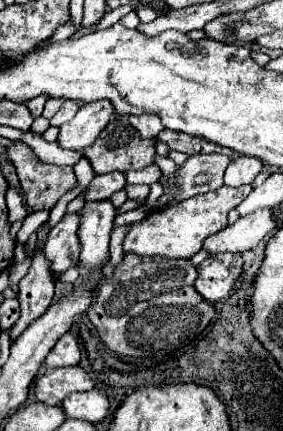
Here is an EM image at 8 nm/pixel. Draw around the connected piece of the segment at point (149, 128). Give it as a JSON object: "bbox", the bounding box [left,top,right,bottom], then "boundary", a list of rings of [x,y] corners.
{"bbox":[129,113,163,139],"boundary":[[[151,113],[129,117],[129,123],[141,133],[143,139],[157,139],[157,133],[163,129],[161,119],[157,115],[151,115]]]}

